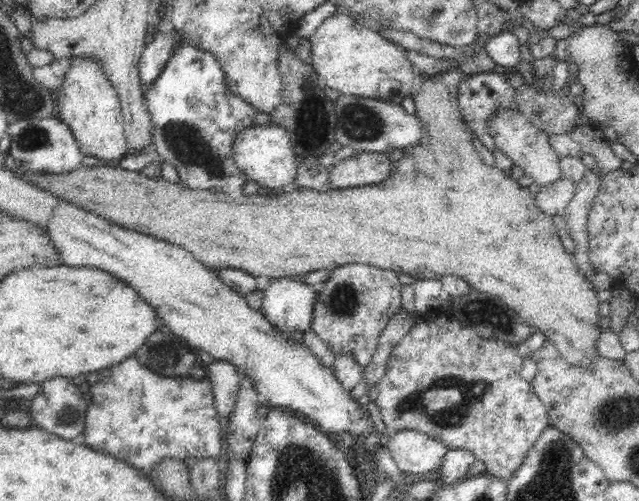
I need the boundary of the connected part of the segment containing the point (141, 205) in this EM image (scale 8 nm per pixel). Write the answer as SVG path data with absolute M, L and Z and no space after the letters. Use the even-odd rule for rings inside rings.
M459 69L446 70L438 76L424 76L422 86L418 92L413 92L412 97L416 104L415 113L427 128L426 134L417 145L409 148L405 152L404 158L398 160L392 174L386 180L370 186L358 186L354 188L336 188L336 190L308 190L307 188L296 188L284 190L280 194L262 191L252 196L229 195L224 193L215 193L208 190L192 190L182 186L179 182L168 182L162 178L148 178L138 171L123 170L119 166L99 164L96 167L86 167L81 165L76 171L64 172L64 174L18 174L20 178L27 183L36 185L36 187L48 191L50 194L80 208L86 209L104 219L108 219L122 227L138 231L148 236L153 236L158 240L166 241L187 250L192 256L209 269L235 268L246 271L248 274L256 276L268 276L270 279L277 279L284 276L303 275L307 272L314 272L322 269L332 270L343 264L367 264L370 266L396 271L416 279L434 279L440 280L442 276L457 276L468 282L472 289L479 290L487 295L501 298L501 300L512 310L516 311L522 321L536 327L542 332L560 351L560 355L578 367L587 367L594 357L600 356L596 350L596 341L602 332L599 324L601 316L599 315L600 300L598 293L593 289L592 283L583 278L581 270L576 266L573 254L568 254L562 246L562 241L558 236L558 229L554 226L552 215L544 214L544 211L538 208L535 195L528 191L528 188L522 187L517 180L505 176L503 170L496 166L486 166L482 158L478 156L476 148L472 145L471 133L464 125L462 118L463 112L458 105L459 85L464 75Z

